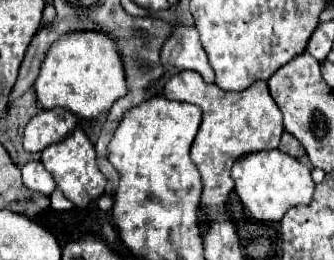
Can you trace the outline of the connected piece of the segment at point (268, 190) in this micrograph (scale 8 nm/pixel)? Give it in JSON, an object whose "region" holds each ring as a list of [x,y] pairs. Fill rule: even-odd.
{"region":[[[265,150],[243,156],[235,162],[231,178],[235,180],[235,192],[241,198],[243,206],[259,222],[279,222],[287,208],[311,202],[315,188],[309,168],[289,154],[283,154],[281,150]]]}

